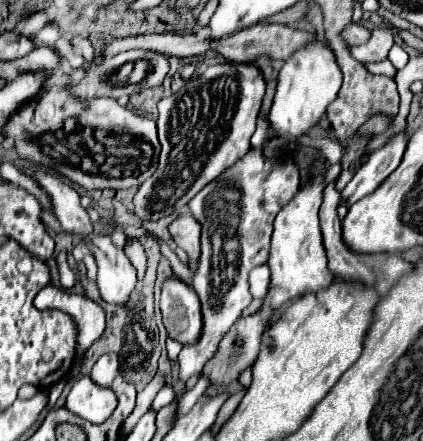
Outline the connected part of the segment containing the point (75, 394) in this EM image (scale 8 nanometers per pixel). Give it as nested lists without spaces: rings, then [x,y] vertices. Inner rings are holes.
[[[83,375],[73,383],[65,407],[91,423],[103,423],[117,407],[117,397],[109,387],[101,387]]]

